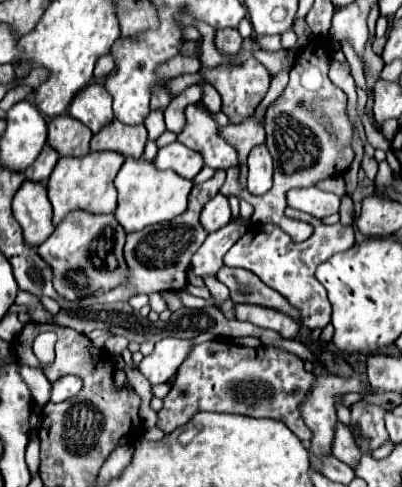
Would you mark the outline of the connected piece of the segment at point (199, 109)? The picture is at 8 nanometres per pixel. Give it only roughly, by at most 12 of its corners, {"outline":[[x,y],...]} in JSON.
{"outline":[[187,105],[179,141],[207,167],[237,167],[237,151],[203,105]]}

